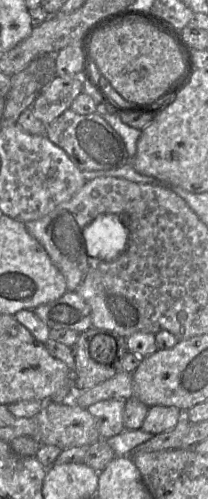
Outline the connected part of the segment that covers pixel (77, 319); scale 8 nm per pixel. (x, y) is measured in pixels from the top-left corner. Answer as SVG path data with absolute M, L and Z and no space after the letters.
M67 291L52 302L32 310L49 329L67 329L78 333L92 327L92 312L89 304L77 293Z

